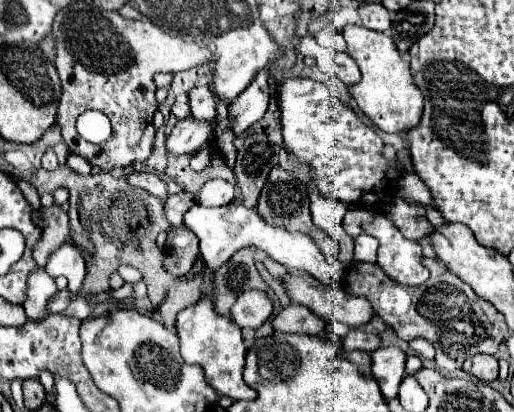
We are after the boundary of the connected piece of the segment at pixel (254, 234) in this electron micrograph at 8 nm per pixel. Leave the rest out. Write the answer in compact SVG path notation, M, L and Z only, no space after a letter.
M235 183L235 191L237 191L237 195L231 203L227 203L223 207L213 207L213 209L195 205L183 217L185 225L199 237L201 257L203 257L205 265L209 267L209 271L215 271L219 265L223 265L235 251L253 245L257 249L263 249L271 259L285 265L287 269L305 271L325 285L335 285L343 279L347 265L343 265L339 261L337 261L337 265L329 265L325 255L321 253L321 249L317 249L317 243L307 233L291 233L287 229L265 223L265 219L257 213L257 209L249 209L247 205L243 205L241 189L237 183Z

